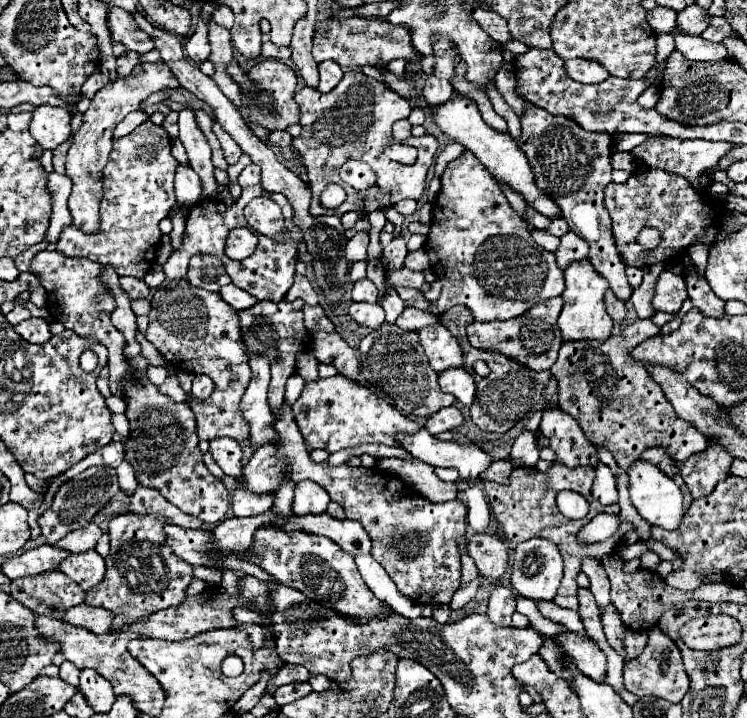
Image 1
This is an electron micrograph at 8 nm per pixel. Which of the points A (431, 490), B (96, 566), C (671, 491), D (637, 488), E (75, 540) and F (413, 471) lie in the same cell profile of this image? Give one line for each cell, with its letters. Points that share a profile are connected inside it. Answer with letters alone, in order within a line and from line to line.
A F
B
C D
E

